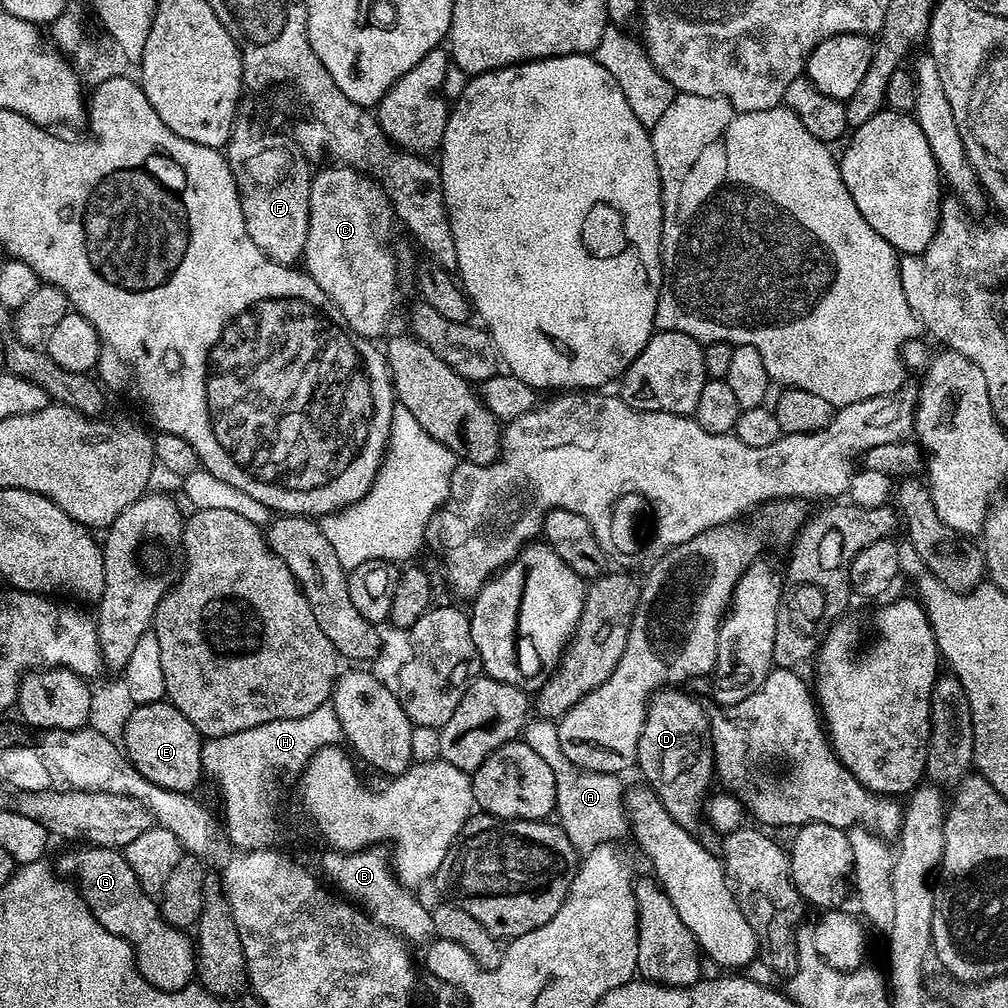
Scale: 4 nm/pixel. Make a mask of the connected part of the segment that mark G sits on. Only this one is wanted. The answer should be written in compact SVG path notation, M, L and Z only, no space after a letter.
M84 846L72 860L75 883L86 906L110 930L132 945L140 973L155 988L176 992L193 983L196 976L196 946L187 931L170 926L162 918L159 903L147 896L130 870L123 851L114 848Z

